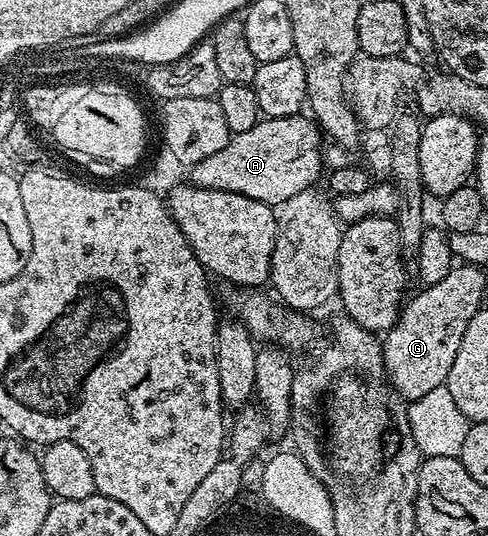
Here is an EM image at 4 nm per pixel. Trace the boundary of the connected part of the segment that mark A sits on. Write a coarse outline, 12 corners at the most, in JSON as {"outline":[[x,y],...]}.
{"outline":[[304,114],[262,118],[188,168],[192,186],[280,205],[323,174]]}

